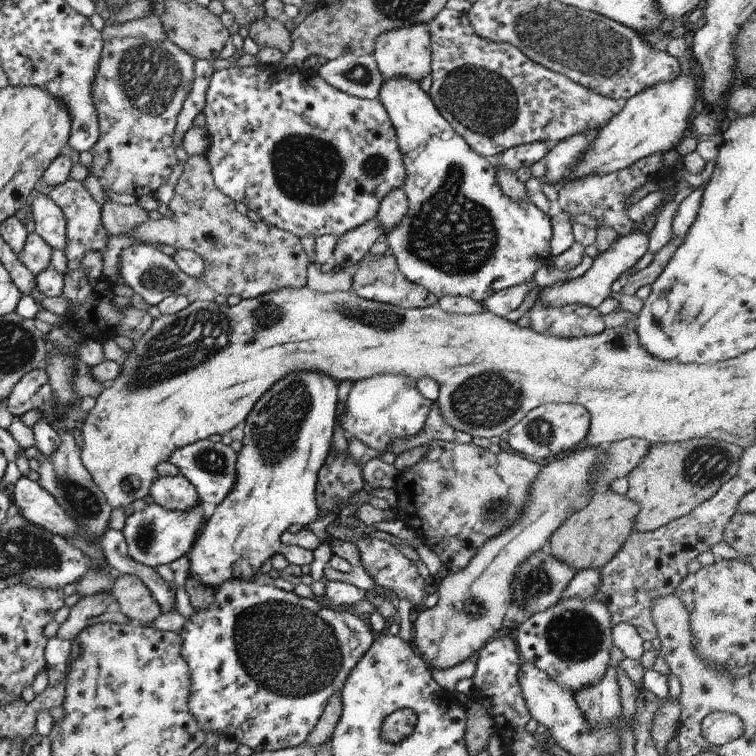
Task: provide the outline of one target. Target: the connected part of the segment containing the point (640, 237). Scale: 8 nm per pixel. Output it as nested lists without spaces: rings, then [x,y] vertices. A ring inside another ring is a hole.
[[[635,229],[627,236],[621,236],[601,254],[597,254],[597,257],[593,259],[593,264],[589,270],[579,278],[574,280],[567,280],[567,282],[561,282],[553,284],[553,286],[547,286],[541,288],[537,299],[539,302],[543,302],[545,306],[563,306],[563,304],[581,304],[587,307],[596,308],[603,300],[608,298],[610,294],[610,287],[615,282],[619,274],[627,272],[633,264],[635,264],[643,254],[647,251],[648,246],[648,234],[644,233],[642,229]]]

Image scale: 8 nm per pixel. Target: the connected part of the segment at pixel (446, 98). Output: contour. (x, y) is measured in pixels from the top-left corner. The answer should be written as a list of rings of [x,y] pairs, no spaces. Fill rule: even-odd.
[[[443,8],[427,24],[430,44],[431,86],[428,96],[437,112],[453,131],[480,156],[494,159],[506,149],[537,140],[552,145],[571,134],[601,129],[621,110],[621,99],[609,99],[589,91],[563,74],[552,72],[529,60],[521,50],[507,42],[485,40],[475,34],[466,12]]]

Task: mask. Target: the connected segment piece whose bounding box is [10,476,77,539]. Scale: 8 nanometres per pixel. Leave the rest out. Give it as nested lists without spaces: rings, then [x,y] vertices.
[[[21,476],[12,485],[11,502],[17,507],[18,513],[30,524],[68,539],[77,532],[77,524],[53,500],[53,496]]]

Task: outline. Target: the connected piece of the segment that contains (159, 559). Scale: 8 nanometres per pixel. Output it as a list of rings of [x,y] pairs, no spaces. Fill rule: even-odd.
[[[156,503],[146,505],[143,510],[127,516],[121,532],[131,560],[154,569],[156,566],[169,565],[186,555],[196,540],[204,516],[199,505],[189,508],[187,512],[163,510]]]

